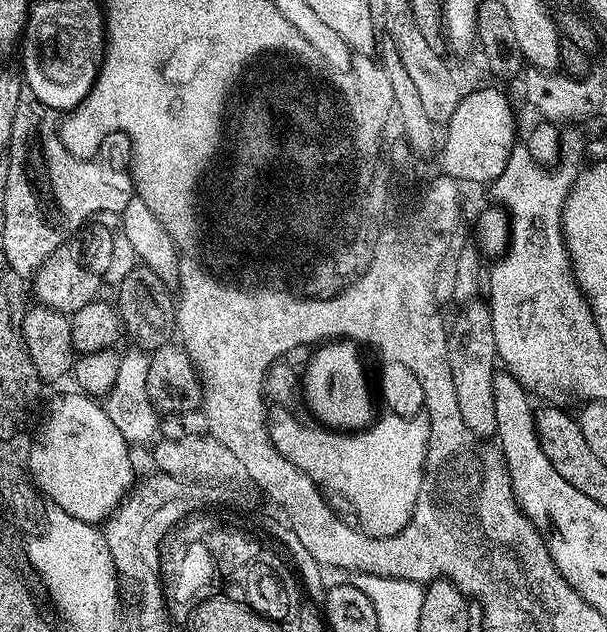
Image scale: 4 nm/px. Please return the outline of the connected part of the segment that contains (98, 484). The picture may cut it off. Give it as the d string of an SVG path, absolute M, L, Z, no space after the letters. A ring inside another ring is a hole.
M83 391L64 393L52 401L36 437L31 438L26 470L32 484L55 508L89 523L100 523L112 516L134 485L129 446L122 439L118 427L110 423L103 406Z

